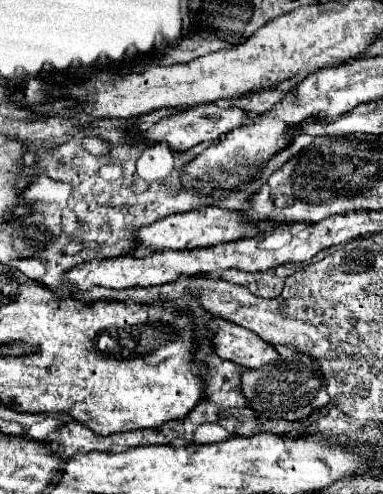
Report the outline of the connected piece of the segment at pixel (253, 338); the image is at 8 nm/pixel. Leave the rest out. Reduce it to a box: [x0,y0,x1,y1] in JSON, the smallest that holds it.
[209,319,277,369]

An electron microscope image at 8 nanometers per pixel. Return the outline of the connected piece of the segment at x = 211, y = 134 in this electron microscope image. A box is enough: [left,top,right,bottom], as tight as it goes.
[141,103,249,151]

